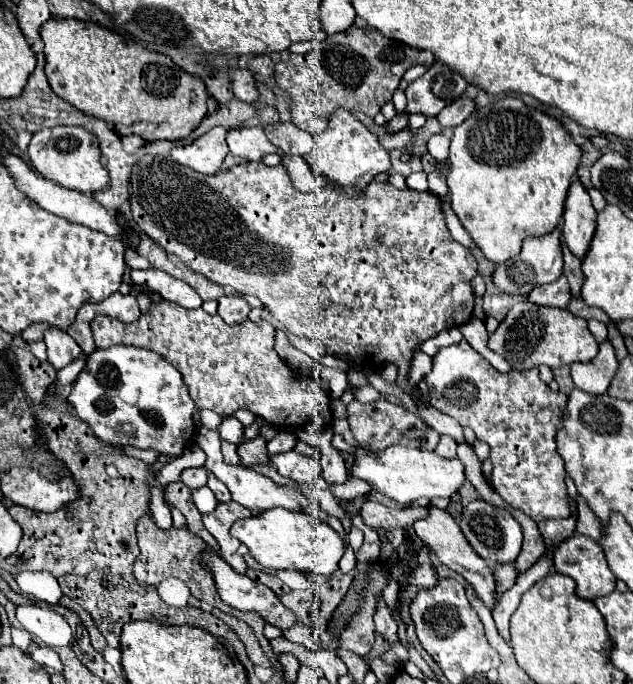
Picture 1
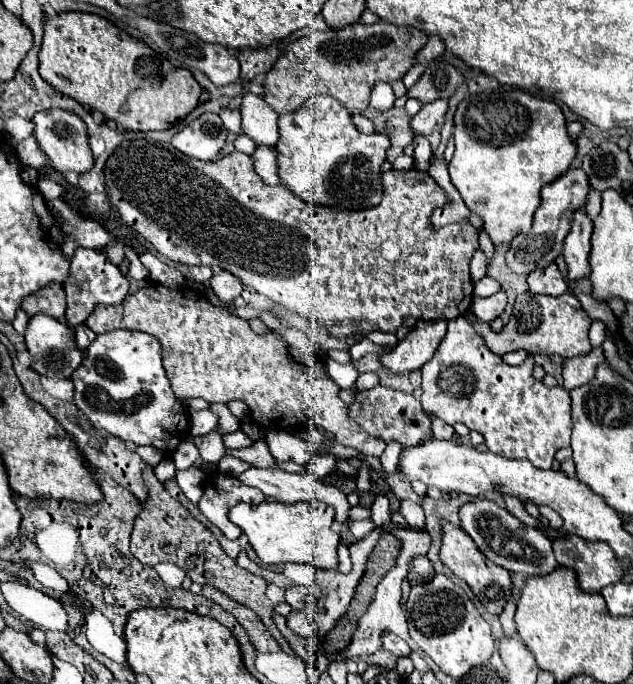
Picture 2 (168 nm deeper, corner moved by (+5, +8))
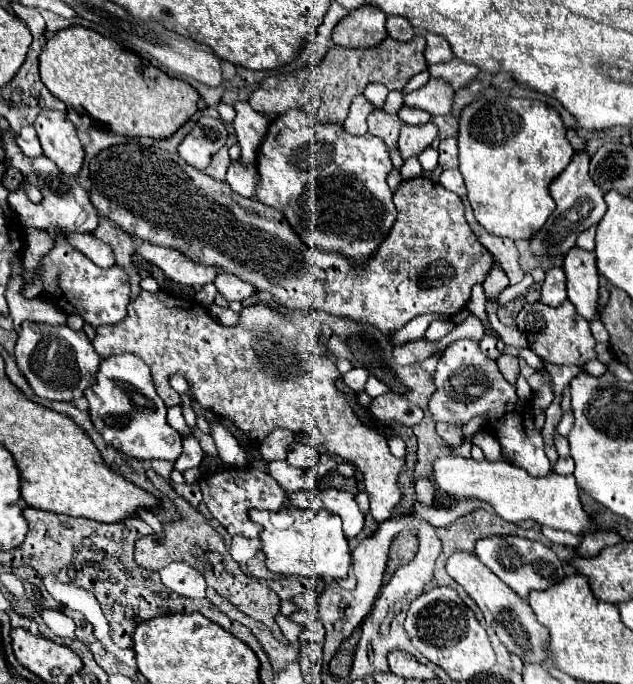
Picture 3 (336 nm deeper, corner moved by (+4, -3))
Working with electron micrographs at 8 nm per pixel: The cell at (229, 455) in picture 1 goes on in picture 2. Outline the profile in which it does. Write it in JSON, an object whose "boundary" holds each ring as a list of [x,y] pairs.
{"boundary":[[[236,430],[236,432],[230,432],[230,434],[226,434],[224,438],[224,446],[226,448],[246,448],[246,446],[252,446],[252,440],[244,434],[244,432],[240,432],[240,430]]]}

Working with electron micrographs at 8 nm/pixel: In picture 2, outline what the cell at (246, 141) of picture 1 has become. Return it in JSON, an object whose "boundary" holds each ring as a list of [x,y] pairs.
{"boundary":[[[224,108],[224,110],[220,112],[220,118],[222,118],[224,126],[226,126],[230,132],[234,132],[234,134],[244,134],[244,130],[242,130],[242,120],[240,120],[240,110],[228,110],[228,108]]]}

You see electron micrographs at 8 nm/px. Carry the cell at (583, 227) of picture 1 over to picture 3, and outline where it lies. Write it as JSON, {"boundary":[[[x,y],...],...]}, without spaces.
{"boundary":[[[573,247],[563,259],[563,269],[567,275],[569,301],[575,305],[575,311],[587,321],[597,319],[599,277],[597,277],[597,267],[595,267],[595,253]]]}

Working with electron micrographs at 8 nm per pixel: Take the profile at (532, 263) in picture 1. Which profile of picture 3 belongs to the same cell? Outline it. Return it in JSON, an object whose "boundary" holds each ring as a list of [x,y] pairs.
{"boundary":[[[577,151],[567,169],[551,183],[551,197],[555,199],[557,209],[549,215],[543,229],[531,239],[531,251],[535,257],[559,257],[561,253],[565,255],[571,247],[575,247],[577,237],[591,225],[597,225],[605,215],[603,191],[599,191],[599,187],[595,187],[593,179],[589,177],[589,159],[591,157],[587,151]]]}

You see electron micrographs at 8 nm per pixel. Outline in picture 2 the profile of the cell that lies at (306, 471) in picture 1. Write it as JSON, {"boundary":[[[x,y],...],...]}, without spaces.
{"boundary":[[[268,432],[266,434],[266,442],[268,448],[272,452],[272,456],[280,462],[294,462],[294,464],[308,464],[310,458],[316,454],[316,446],[310,444],[308,440],[290,436],[286,432]]]}

